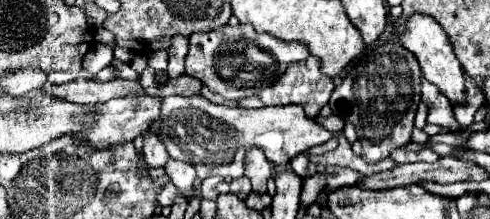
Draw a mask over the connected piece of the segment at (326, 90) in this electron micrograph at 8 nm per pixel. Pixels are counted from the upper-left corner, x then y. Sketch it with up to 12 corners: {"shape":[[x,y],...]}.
{"shape":[[318,59],[294,63],[256,95],[318,117],[334,91]]}

